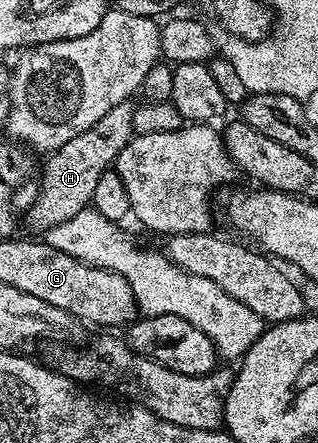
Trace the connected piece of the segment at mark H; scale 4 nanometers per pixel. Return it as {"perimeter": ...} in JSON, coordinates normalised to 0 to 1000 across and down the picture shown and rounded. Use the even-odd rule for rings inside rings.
{"perimeter":[[[403,223],[374,239],[336,248],[336,257],[324,257],[324,266],[299,275],[299,284],[223,312],[223,321],[198,321],[198,330],[186,330],[176,343],[145,359],[154,363],[135,370],[135,386],[123,397],[116,451],[91,467],[85,481],[85,494],[119,519],[186,510],[186,501],[211,501],[211,492],[236,492],[236,483],[283,467],[311,402],[324,402],[324,393],[358,377],[368,350],[425,302],[421,242],[421,228]]]}

